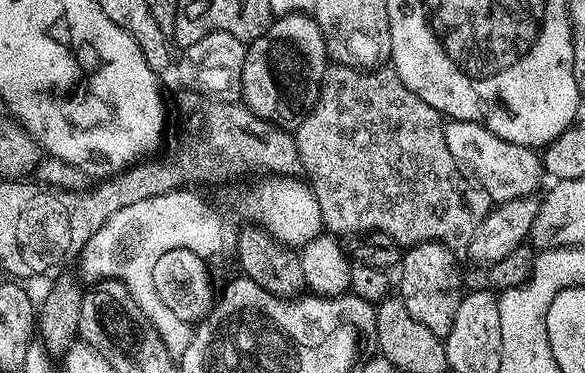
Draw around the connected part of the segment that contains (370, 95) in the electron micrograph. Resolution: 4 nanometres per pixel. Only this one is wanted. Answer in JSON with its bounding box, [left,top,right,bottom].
[293,63,493,250]

